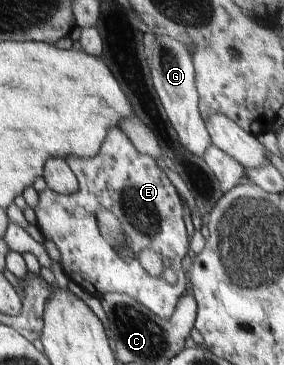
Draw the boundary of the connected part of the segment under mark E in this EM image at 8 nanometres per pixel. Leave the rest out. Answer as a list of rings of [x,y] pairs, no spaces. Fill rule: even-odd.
[[[119,126],[112,127],[100,153],[94,158],[70,156],[65,160],[70,164],[70,168],[80,181],[79,191],[67,195],[57,193],[47,187],[39,194],[39,203],[34,209],[37,217],[36,227],[45,239],[51,240],[57,245],[61,253],[60,263],[65,274],[75,284],[96,298],[101,299],[102,295],[109,292],[127,294],[140,301],[160,318],[171,320],[181,299],[183,299],[182,295],[187,291],[187,285],[189,285],[187,277],[181,269],[181,263],[187,255],[191,256],[189,249],[191,237],[189,237],[189,229],[187,229],[187,223],[183,217],[183,201],[177,193],[175,185],[171,183],[167,173],[157,164],[158,161],[155,161],[155,158],[149,154],[141,153]],[[106,205],[119,216],[123,224],[124,232],[132,246],[133,255],[130,257],[119,255],[113,249],[113,245],[103,237],[103,233],[97,225],[97,211]],[[143,249],[149,249],[163,259],[165,272],[160,276],[151,275],[147,269],[143,269],[143,265],[137,260],[135,253],[143,251]]]

